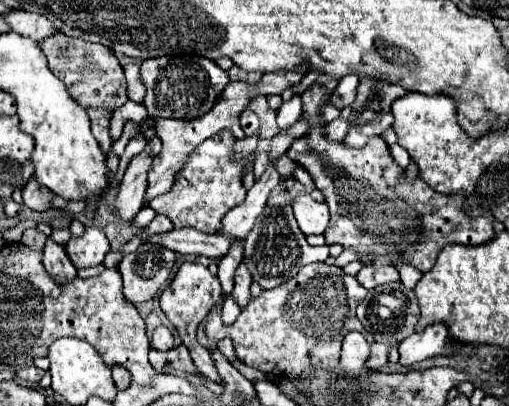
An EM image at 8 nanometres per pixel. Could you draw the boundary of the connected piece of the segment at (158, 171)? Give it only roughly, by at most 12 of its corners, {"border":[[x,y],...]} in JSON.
{"border":[[229,83],[217,105],[195,121],[157,119],[161,153],[145,201],[175,183],[203,139],[231,131],[255,97],[251,83]]}

